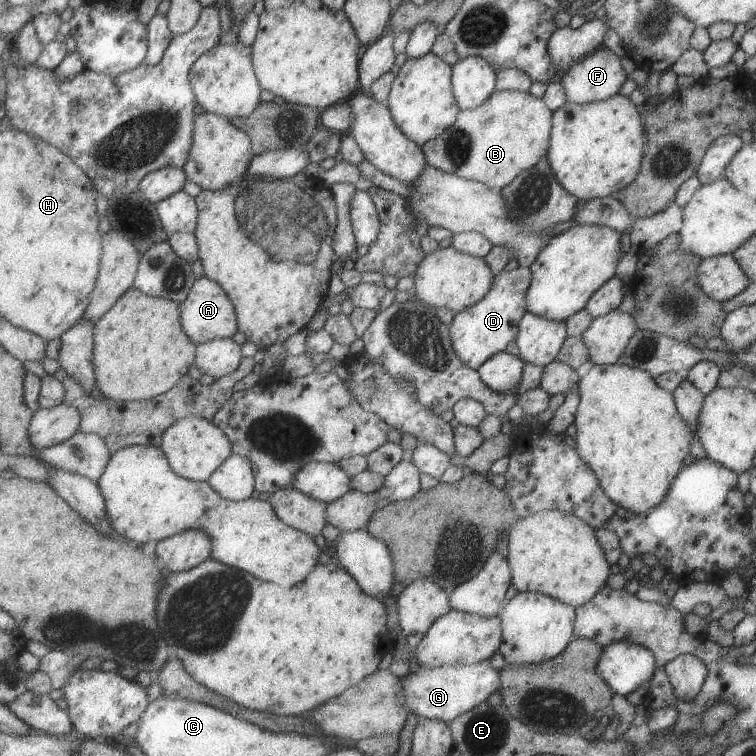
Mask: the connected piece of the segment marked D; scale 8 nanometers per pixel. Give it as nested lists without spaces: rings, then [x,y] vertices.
[[[516,266],[509,272],[500,271],[493,276],[492,288],[479,302],[456,314],[450,327],[453,347],[461,360],[473,370],[477,371],[485,360],[497,352],[506,351],[507,344],[516,340],[520,320],[527,311],[527,293],[531,281],[529,267]]]

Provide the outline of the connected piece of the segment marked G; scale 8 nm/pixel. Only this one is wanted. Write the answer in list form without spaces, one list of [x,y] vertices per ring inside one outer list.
[[[489,660],[468,666],[419,666],[413,674],[401,678],[401,692],[405,698],[403,705],[408,712],[413,712],[418,718],[433,718],[449,723],[485,702],[499,688],[500,671],[490,666]]]

